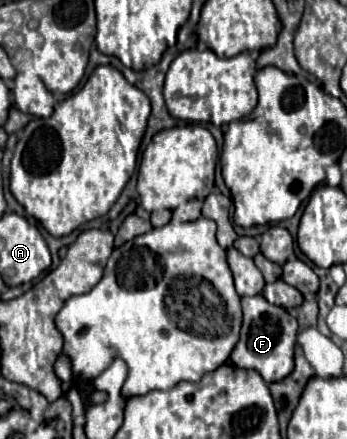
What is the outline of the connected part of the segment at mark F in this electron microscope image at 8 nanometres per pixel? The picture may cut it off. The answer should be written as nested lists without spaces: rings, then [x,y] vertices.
[[[263,295],[243,297],[243,327],[241,339],[231,353],[231,361],[241,369],[255,369],[267,383],[283,381],[295,369],[293,353],[297,341],[297,319],[291,317],[283,307],[271,305]]]

